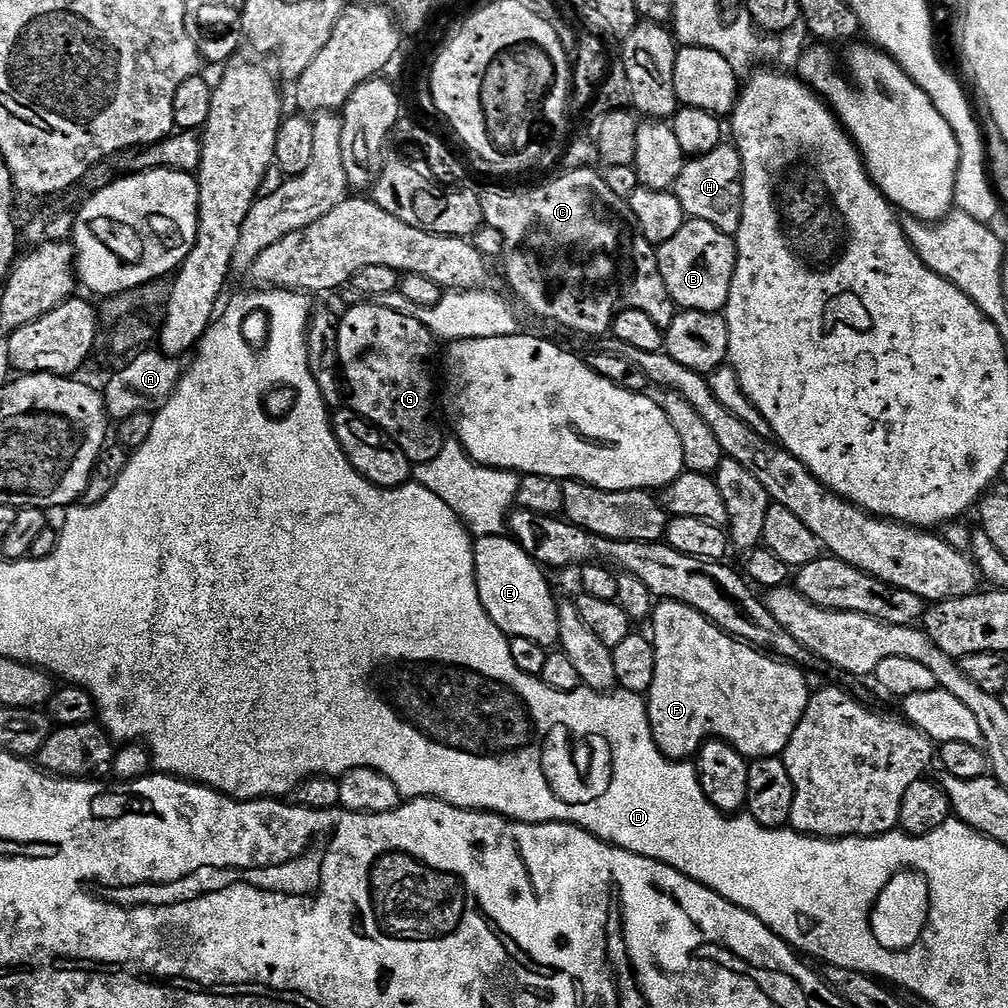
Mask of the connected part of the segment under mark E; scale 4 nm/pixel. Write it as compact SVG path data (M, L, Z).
M511 535L481 536L475 541L476 585L490 619L511 638L531 638L551 649L560 642L560 604L544 577L545 569Z

